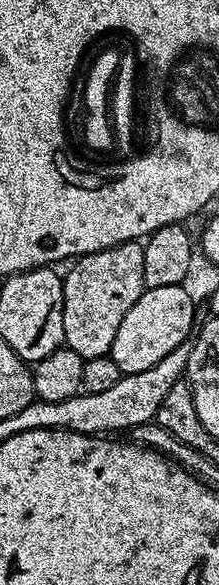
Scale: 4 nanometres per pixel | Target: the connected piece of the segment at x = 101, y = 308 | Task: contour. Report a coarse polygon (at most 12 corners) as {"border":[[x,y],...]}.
{"border":[[143,242],[84,254],[63,278],[63,341],[106,358],[144,292]]}

